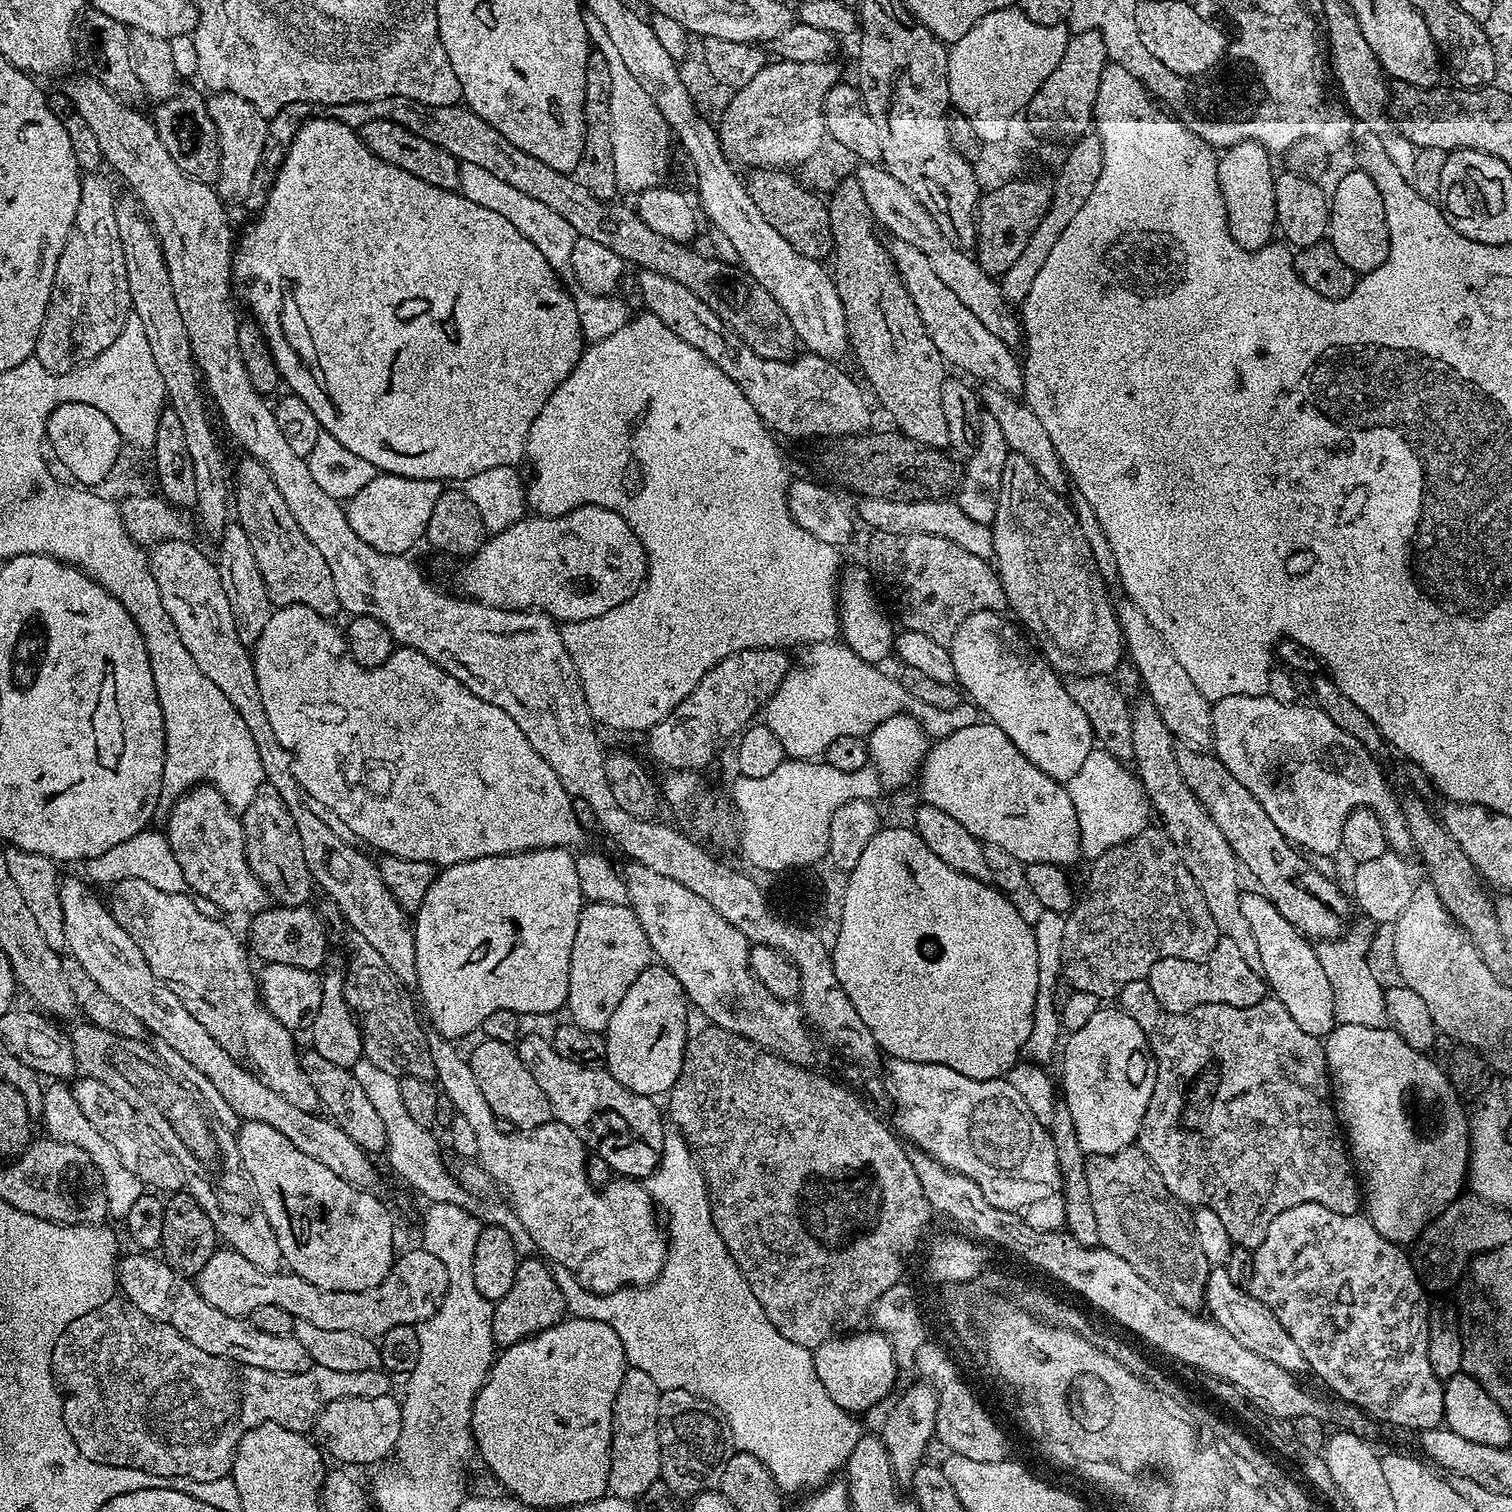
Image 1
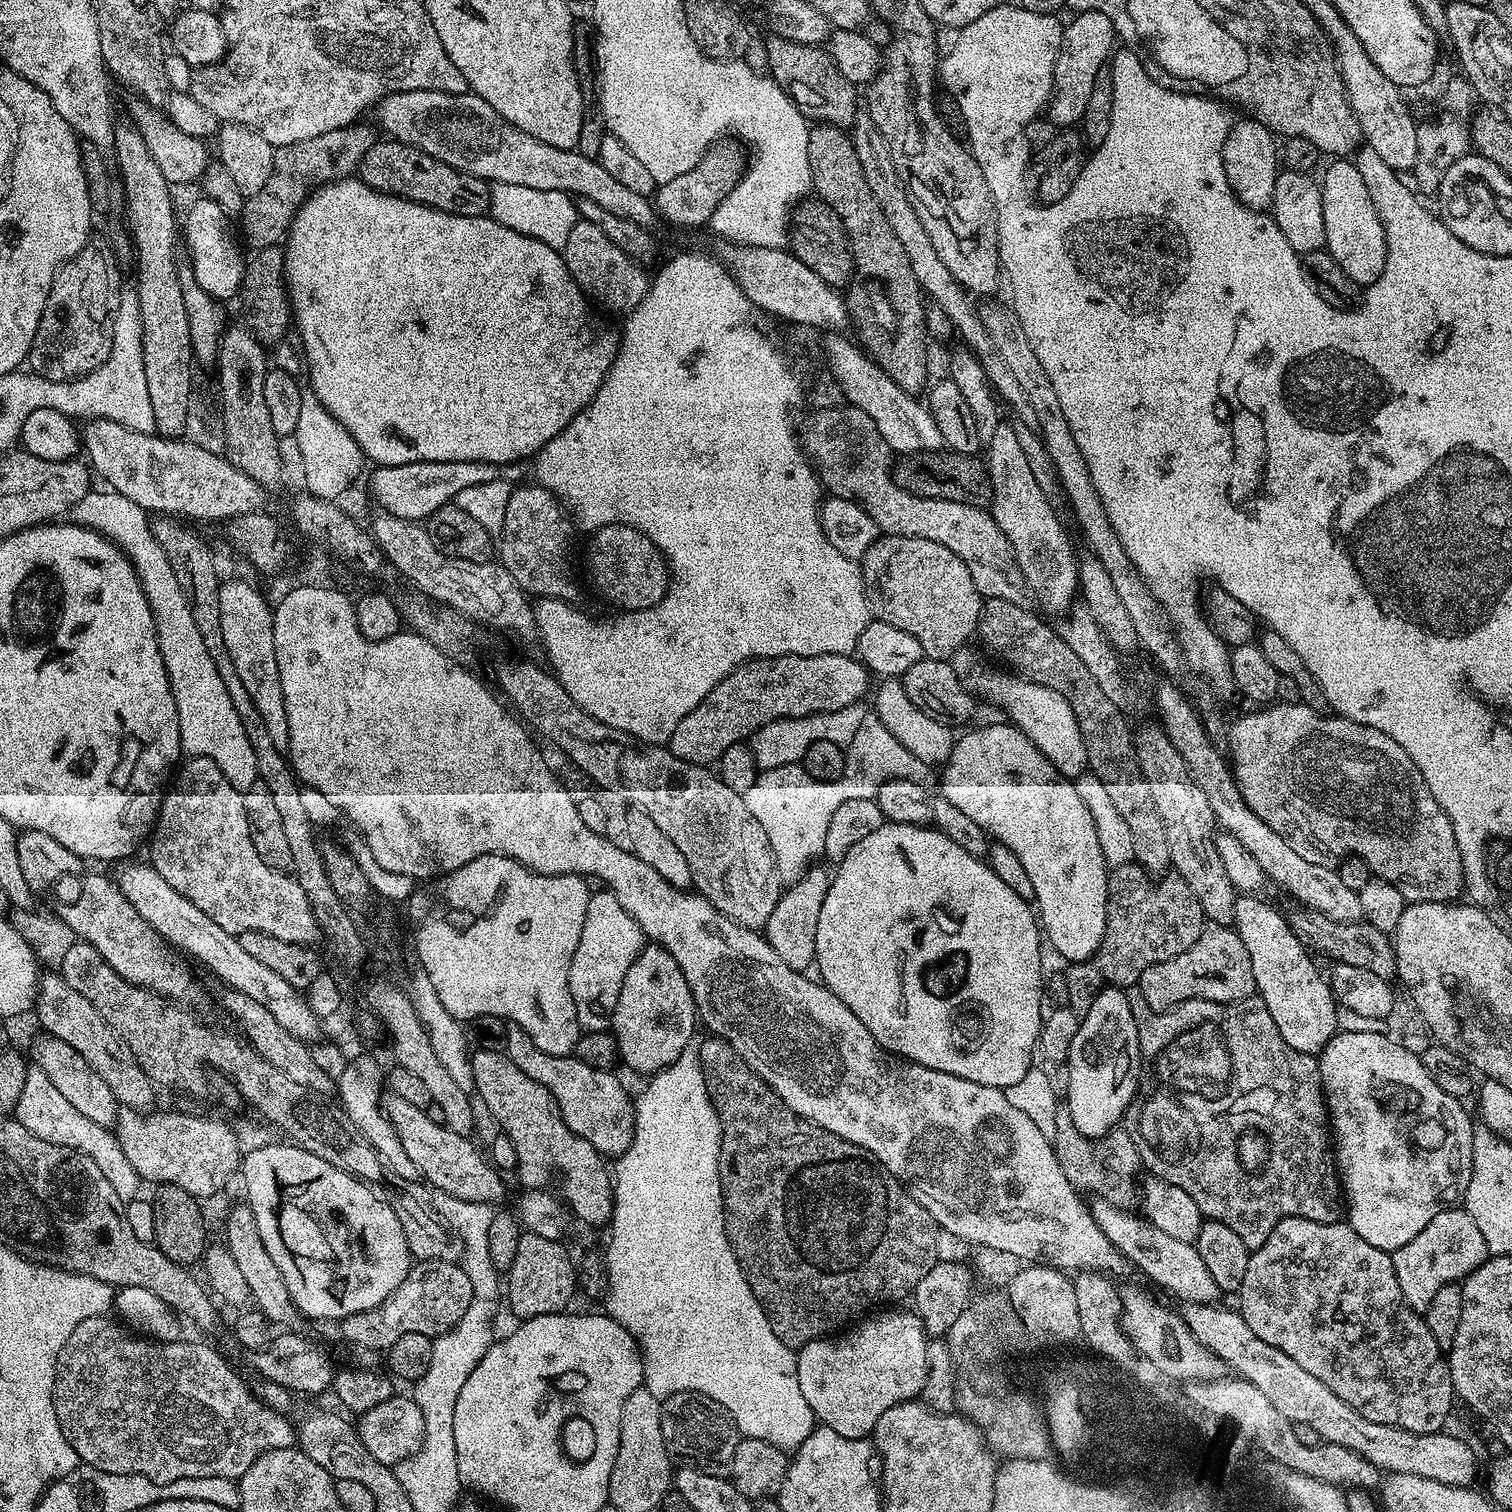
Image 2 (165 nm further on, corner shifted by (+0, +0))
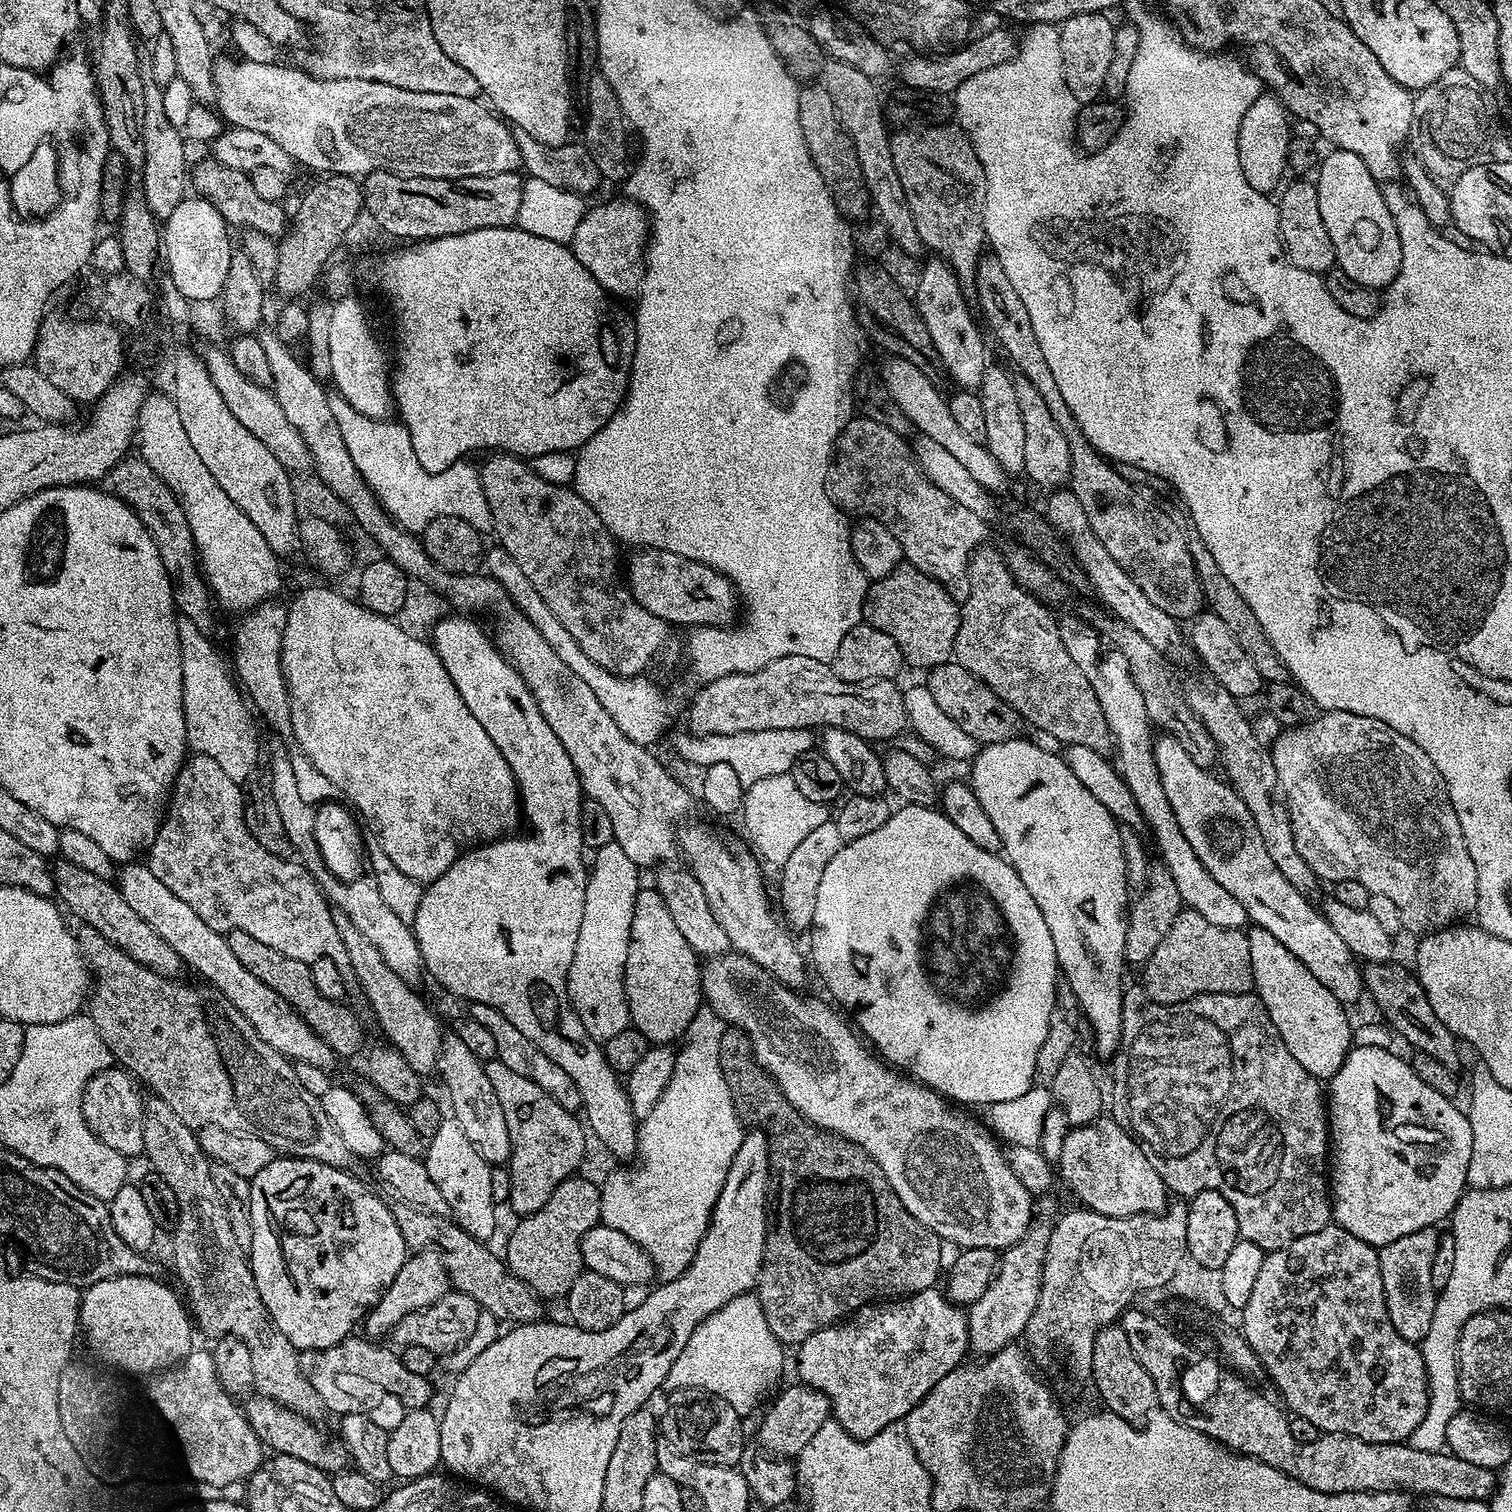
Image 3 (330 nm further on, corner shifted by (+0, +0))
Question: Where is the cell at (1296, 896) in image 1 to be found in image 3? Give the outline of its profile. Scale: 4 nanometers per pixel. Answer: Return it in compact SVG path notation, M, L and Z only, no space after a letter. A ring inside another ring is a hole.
M1396 963L1368 964L1362 972L1367 995L1372 995L1377 1010L1384 1015L1383 1023L1388 1023L1409 1044L1410 1049L1428 1054L1450 1069L1459 1069L1460 1052L1456 1049L1456 1037L1448 1027L1438 1022L1438 1014L1434 1014L1434 1006L1430 1006L1430 998L1426 998L1426 990L1422 990L1420 979Z

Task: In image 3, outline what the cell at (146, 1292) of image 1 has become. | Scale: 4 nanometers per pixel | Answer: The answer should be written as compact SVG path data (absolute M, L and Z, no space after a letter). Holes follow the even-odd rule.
M353 1334L334 1346L303 1350L299 1353L302 1374L306 1374L306 1382L314 1386L314 1394L322 1398L329 1413L343 1414L353 1411L352 1400L364 1400L368 1392L385 1392L386 1395L393 1396L404 1410L423 1408L429 1403L427 1400L432 1396L432 1388L428 1385L429 1377L406 1370L399 1355L380 1344L383 1343Z

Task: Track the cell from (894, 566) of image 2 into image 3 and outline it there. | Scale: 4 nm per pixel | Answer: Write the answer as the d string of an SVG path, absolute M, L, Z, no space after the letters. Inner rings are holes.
M901 566L886 578L875 581L864 598L863 619L870 626L890 634L898 642L904 664L931 670L953 659L960 625L961 605L951 600L934 578L911 566Z

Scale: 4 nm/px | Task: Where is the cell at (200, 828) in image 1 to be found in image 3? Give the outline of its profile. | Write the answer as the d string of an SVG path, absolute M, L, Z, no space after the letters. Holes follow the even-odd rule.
M192 754L185 759L168 798L164 821L146 853L146 863L154 878L166 882L166 886L170 886L170 890L174 890L174 894L178 894L178 898L187 902L198 913L198 918L210 926L210 930L227 934L237 928L286 954L286 958L298 958L307 964L325 956L342 970L345 978L352 976L350 958L334 926L329 900L300 863L278 858L270 854L270 850L258 846L258 838L250 834L244 821L241 785L230 778L214 758Z

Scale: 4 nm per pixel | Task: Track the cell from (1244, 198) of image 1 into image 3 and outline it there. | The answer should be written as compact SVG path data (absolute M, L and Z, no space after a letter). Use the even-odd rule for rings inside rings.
M1261 94L1254 106L1246 110L1242 126L1238 126L1238 162L1242 162L1242 174L1246 174L1246 182L1254 190L1272 194L1281 187L1280 179L1286 176L1288 167L1288 147L1294 135L1288 120L1290 113L1277 96Z

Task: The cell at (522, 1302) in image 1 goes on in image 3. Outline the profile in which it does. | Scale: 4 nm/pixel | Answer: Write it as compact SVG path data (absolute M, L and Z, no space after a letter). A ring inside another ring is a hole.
M580 1175L567 1176L554 1194L550 1194L542 1210L519 1217L508 1236L508 1245L502 1251L508 1269L545 1301L555 1296L567 1297L574 1280L584 1268L580 1249L582 1234L601 1223L600 1184Z

